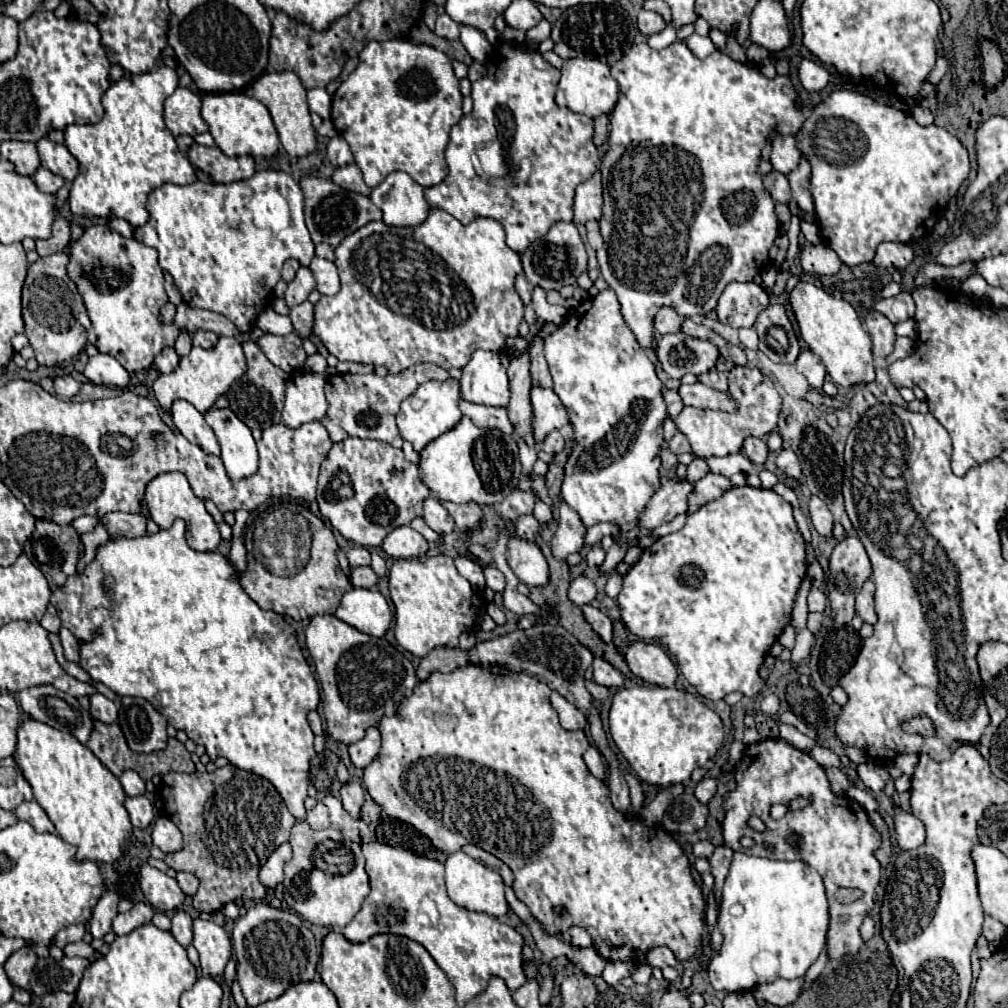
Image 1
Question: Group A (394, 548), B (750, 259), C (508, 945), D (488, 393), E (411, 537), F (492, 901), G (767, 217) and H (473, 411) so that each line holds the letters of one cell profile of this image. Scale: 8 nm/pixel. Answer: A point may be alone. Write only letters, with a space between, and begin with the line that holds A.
A E
B G
C
D
F
H

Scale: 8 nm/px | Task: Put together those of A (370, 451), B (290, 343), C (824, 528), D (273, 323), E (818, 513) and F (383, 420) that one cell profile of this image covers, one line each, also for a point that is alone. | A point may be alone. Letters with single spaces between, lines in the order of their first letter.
A
B
C E
D
F

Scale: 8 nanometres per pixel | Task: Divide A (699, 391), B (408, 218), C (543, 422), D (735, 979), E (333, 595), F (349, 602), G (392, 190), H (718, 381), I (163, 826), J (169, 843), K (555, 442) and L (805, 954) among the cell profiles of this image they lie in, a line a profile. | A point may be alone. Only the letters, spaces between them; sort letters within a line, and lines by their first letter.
A
B G
C
D L
E
F
H
I J
K

